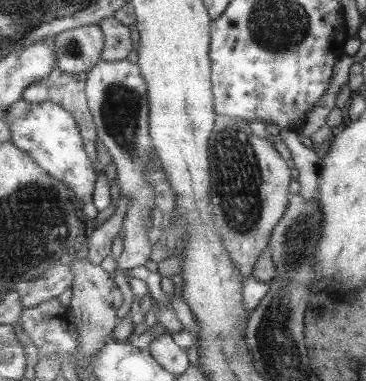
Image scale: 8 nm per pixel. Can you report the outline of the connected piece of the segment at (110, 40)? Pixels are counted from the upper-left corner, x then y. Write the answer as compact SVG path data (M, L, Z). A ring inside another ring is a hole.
M114 17L101 19L99 26L104 32L104 51L101 59L104 61L120 61L130 55L134 48L132 29Z

